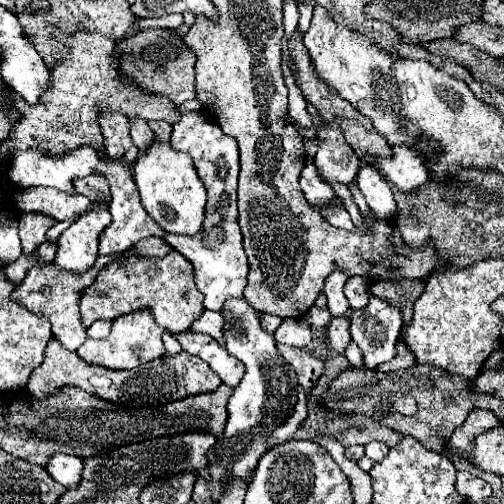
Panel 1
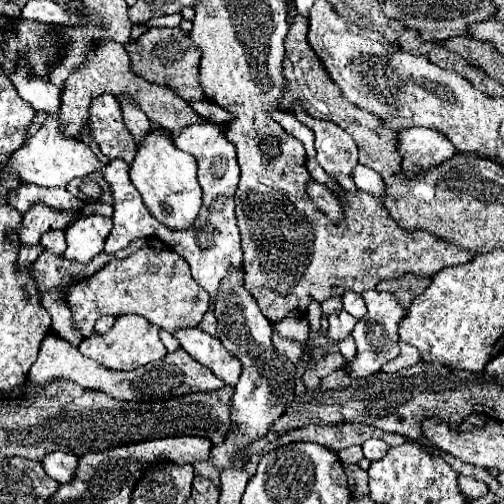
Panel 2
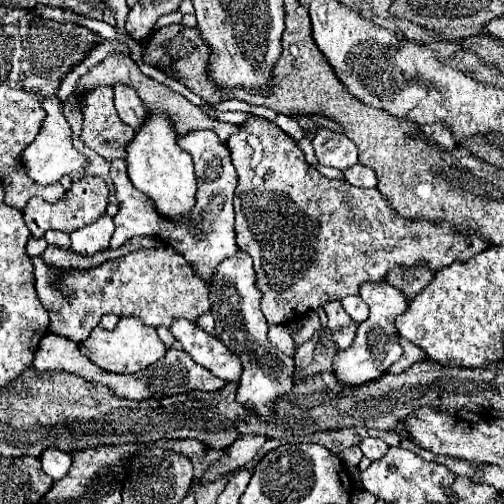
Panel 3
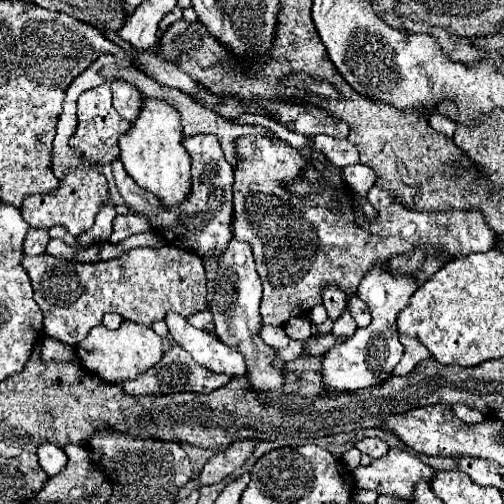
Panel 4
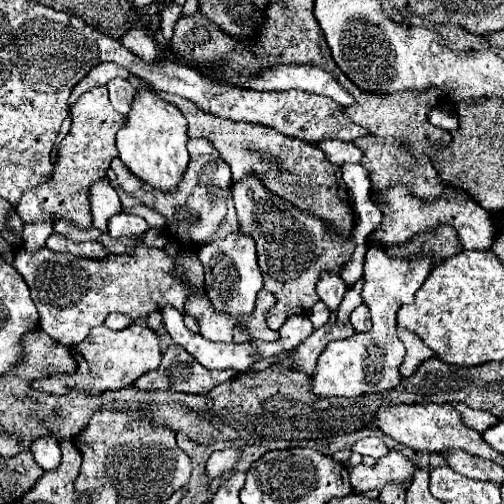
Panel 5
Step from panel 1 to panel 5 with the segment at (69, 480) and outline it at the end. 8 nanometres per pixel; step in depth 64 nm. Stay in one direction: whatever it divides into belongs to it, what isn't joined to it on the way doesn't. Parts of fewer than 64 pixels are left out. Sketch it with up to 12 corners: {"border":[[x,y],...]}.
{"border":[[36,438],[30,452],[42,470],[60,464],[56,438]]}

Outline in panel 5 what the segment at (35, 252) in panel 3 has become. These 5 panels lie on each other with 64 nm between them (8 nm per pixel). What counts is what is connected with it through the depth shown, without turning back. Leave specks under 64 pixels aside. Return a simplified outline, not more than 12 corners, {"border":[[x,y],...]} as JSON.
{"border":[[52,220],[24,224],[24,250],[34,252],[52,234]]}

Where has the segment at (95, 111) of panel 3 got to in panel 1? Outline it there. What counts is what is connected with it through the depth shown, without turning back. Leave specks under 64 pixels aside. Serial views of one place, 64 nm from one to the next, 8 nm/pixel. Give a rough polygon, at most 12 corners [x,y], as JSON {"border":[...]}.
{"border":[[100,110],[98,126],[106,154],[132,164],[128,118],[122,112]]}

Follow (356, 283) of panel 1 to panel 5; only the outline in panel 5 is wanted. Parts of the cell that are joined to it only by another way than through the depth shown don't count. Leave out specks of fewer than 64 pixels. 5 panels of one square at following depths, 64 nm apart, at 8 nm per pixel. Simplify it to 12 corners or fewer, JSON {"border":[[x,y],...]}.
{"border":[[360,304],[350,322],[356,332],[368,332],[372,328],[370,310]]}

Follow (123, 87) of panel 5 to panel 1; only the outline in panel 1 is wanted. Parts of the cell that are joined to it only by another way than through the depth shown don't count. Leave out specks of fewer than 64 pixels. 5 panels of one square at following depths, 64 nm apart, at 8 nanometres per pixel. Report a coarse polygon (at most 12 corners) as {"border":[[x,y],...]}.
{"border":[[130,118],[130,136],[138,150],[156,140],[148,122]]}

